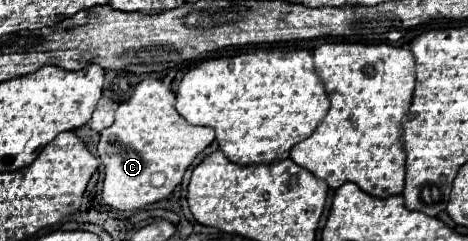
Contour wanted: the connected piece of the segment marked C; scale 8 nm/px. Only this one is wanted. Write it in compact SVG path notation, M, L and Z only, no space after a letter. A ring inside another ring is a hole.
M145 78L135 86L133 96L117 108L115 122L101 132L99 140L99 158L105 166L103 180L103 200L105 204L117 210L139 210L147 204L153 204L173 192L177 184L181 184L185 170L191 166L195 156L203 152L215 138L213 128L187 124L175 110L175 94L171 88L165 88L157 78Z

